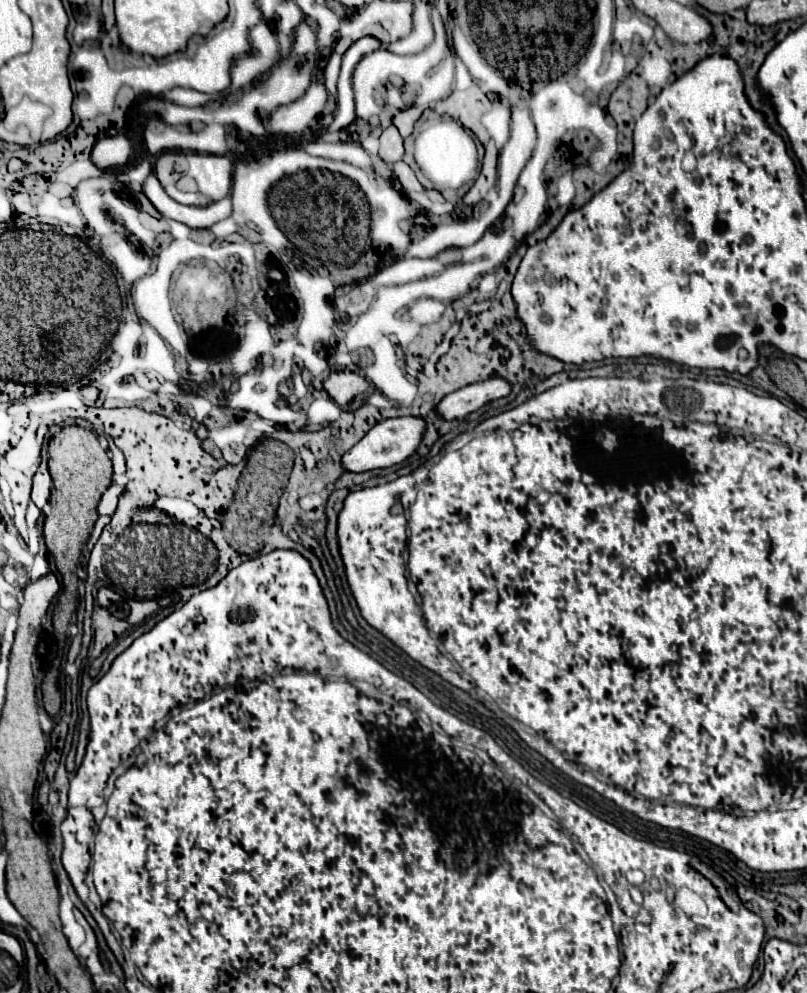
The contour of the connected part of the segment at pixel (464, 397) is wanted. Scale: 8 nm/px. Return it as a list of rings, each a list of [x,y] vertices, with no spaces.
[[[492,378],[492,380],[486,380],[486,382],[470,384],[470,386],[464,386],[456,392],[444,396],[436,406],[436,414],[442,420],[464,418],[466,414],[478,410],[486,402],[502,398],[508,392],[510,392],[510,384],[502,378]]]

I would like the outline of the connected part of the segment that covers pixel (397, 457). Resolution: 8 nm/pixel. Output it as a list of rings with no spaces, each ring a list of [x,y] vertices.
[[[388,418],[378,422],[354,448],[350,448],[342,456],[342,468],[346,472],[368,472],[376,468],[390,468],[402,460],[406,460],[420,444],[424,434],[424,420],[422,418]]]

